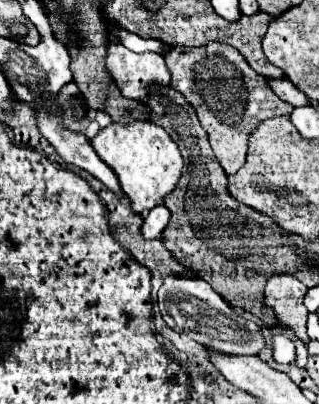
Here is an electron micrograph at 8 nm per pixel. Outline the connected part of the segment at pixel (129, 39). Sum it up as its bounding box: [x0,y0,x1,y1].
[118,32,170,54]

